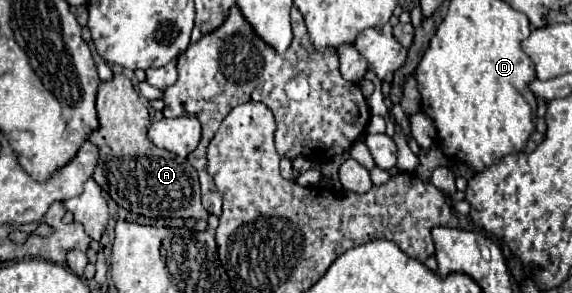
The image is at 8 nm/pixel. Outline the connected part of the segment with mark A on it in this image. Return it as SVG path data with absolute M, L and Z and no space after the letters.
M121 72L113 74L113 80L101 82L97 92L97 116L99 116L99 130L89 136L89 140L99 148L99 164L95 168L93 180L117 202L117 206L147 216L147 218L195 218L207 220L207 210L201 204L199 192L199 178L197 170L189 164L187 158L171 154L167 150L159 150L147 138L147 128L151 126L149 112L141 102L139 94L135 92L131 80L127 80Z

